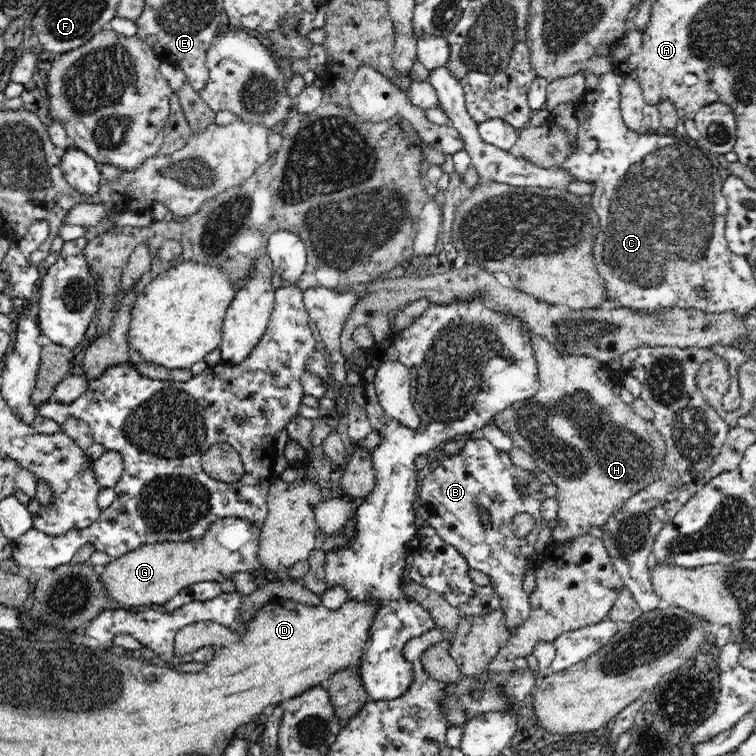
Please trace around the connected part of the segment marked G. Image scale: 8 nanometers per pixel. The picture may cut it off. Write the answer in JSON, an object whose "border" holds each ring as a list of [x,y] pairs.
{"border":[[[236,517],[215,520],[198,539],[181,543],[152,543],[112,559],[99,570],[106,594],[114,598],[118,608],[138,610],[152,605],[163,605],[182,588],[199,582],[222,583],[235,572],[257,570],[274,581],[280,576],[260,565],[257,550],[261,527]]]}

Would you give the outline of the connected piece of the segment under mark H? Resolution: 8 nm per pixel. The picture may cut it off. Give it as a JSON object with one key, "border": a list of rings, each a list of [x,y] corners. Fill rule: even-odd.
{"border":[[[532,334],[530,341],[540,388],[526,402],[515,403],[496,414],[492,424],[512,439],[513,447],[522,448],[530,454],[538,470],[546,472],[552,484],[558,487],[555,498],[559,523],[551,529],[551,535],[552,543],[564,544],[576,540],[576,536],[588,534],[594,526],[603,530],[614,510],[622,508],[626,500],[660,480],[666,445],[653,422],[637,415],[632,404],[626,404],[620,399],[622,386],[613,366],[588,356],[564,354],[543,336]]]}

